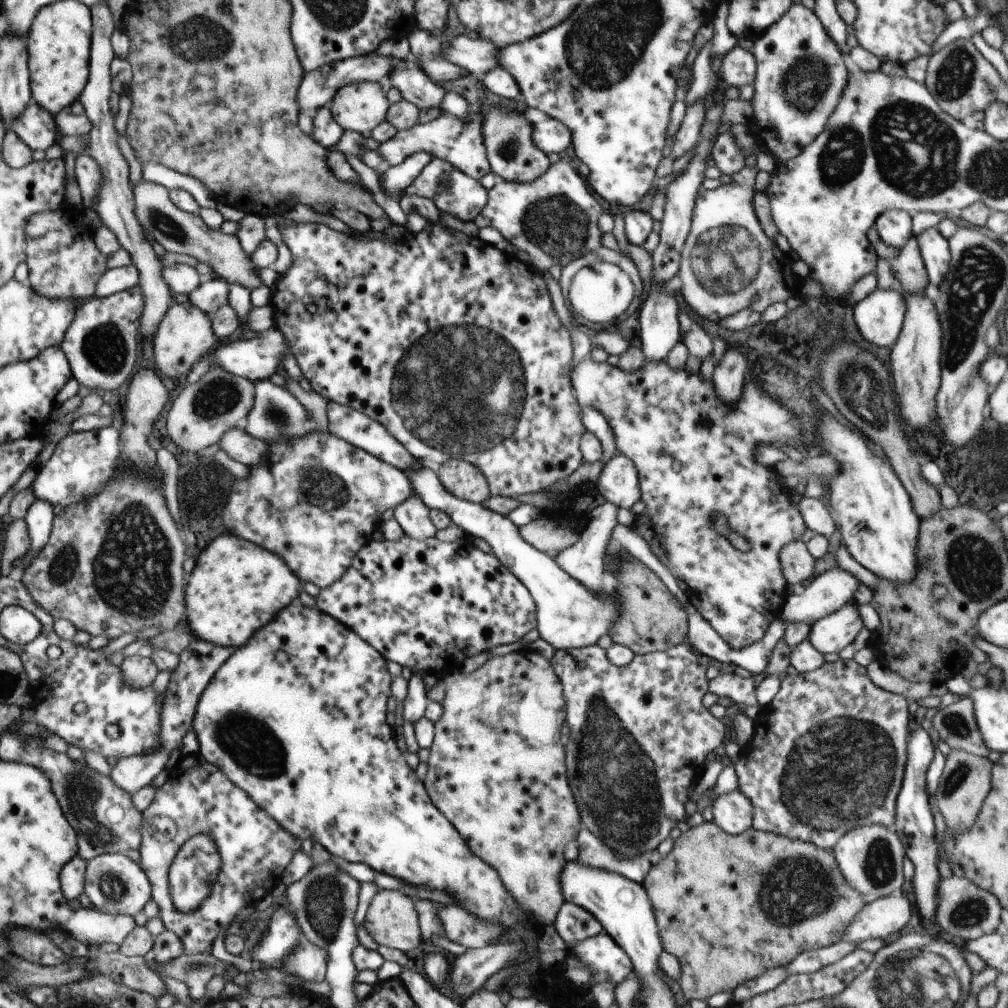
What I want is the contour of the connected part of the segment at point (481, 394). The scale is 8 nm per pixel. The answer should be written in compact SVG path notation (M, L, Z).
M285 217L280 220L278 228L284 244L293 254L293 265L272 287L269 307L274 314L275 327L284 334L290 353L296 358L303 378L310 382L314 392L328 401L355 408L380 422L414 458L435 472L450 457L468 457L487 478L492 497L517 497L550 490L558 482L567 480L580 467L583 463L581 438L587 428L582 424L580 403L572 392L572 340L568 330L558 320L545 278L540 272L515 255L502 252L478 237L468 236L451 227L444 228L440 224L427 223L421 232L409 232L399 240L353 236L353 231L344 234L312 222L294 224Z

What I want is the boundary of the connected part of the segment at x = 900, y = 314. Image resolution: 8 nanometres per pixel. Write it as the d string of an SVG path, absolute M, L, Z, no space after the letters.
M897 286L877 288L864 300L853 304L853 308L860 334L876 346L892 349L900 336L906 314L903 292Z

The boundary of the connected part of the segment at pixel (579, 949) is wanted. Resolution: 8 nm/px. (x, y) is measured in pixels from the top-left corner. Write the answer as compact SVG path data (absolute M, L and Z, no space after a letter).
M606 932L582 940L582 942L575 942L574 946L568 949L568 956L571 953L578 958L578 962L589 963L590 966L588 968L590 968L592 978L594 978L594 982L596 983L612 982L617 987L620 982L624 982L633 972L632 960L628 958L628 954Z

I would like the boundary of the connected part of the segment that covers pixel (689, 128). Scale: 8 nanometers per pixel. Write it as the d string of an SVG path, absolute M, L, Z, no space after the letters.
M704 97L696 100L692 106L686 107L686 114L682 120L682 124L675 134L675 140L669 151L672 158L680 158L694 146L700 138L700 128L704 122Z

